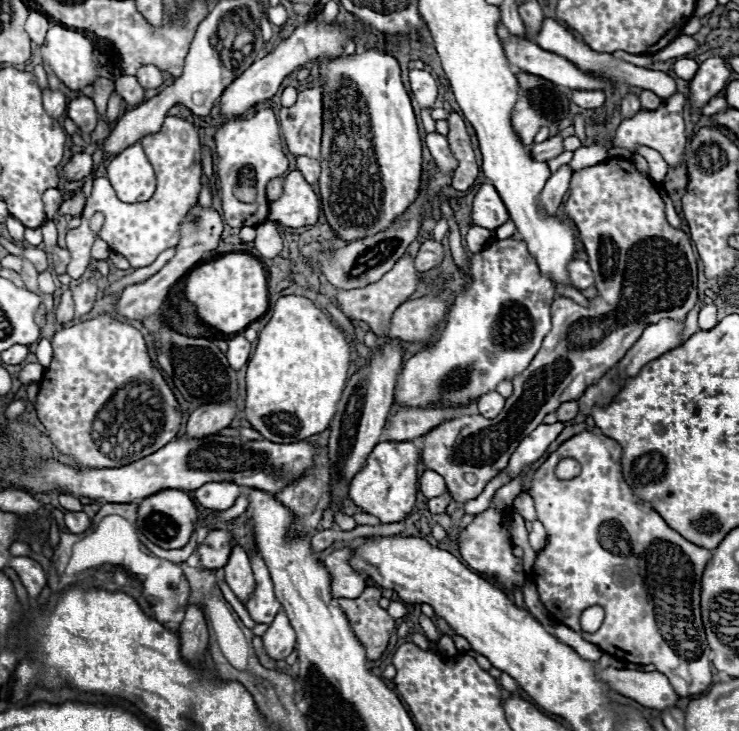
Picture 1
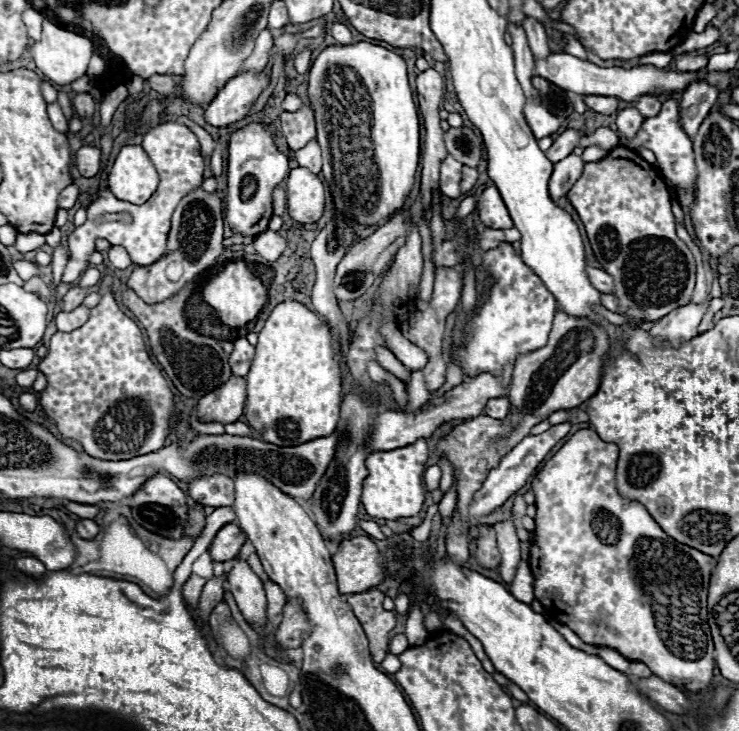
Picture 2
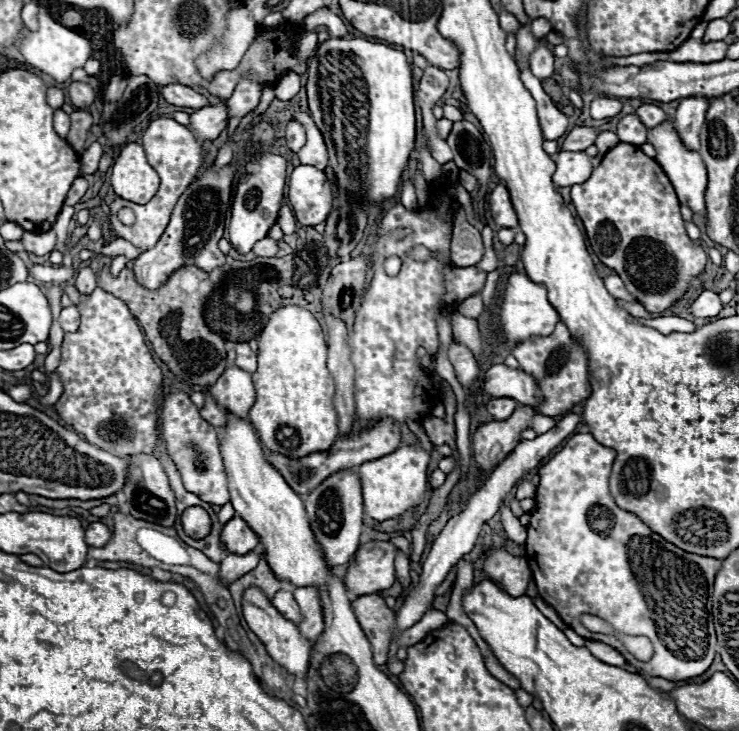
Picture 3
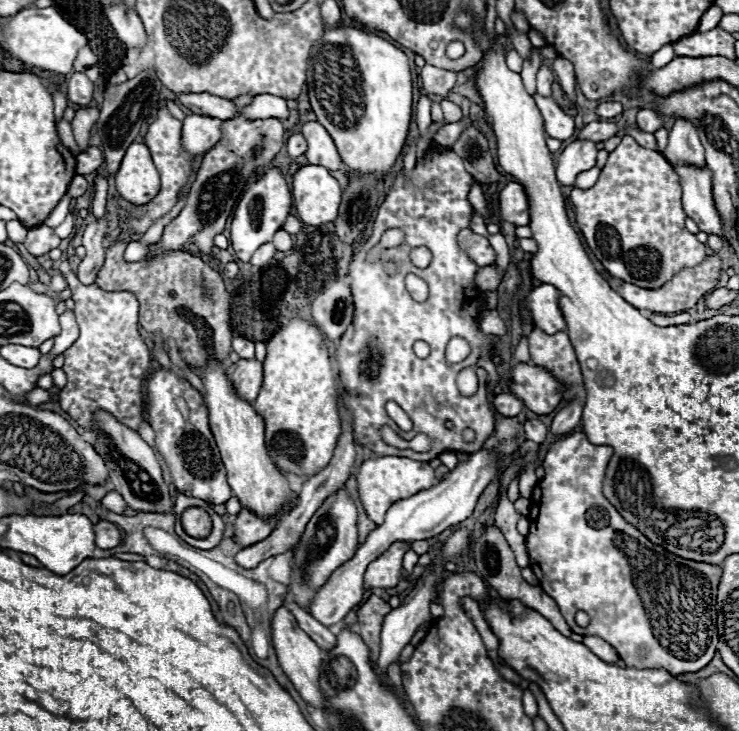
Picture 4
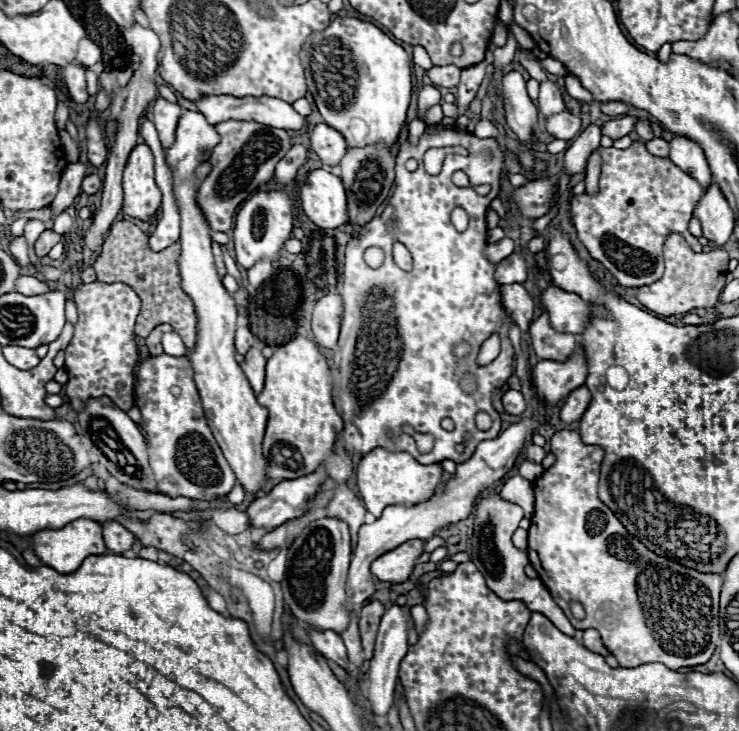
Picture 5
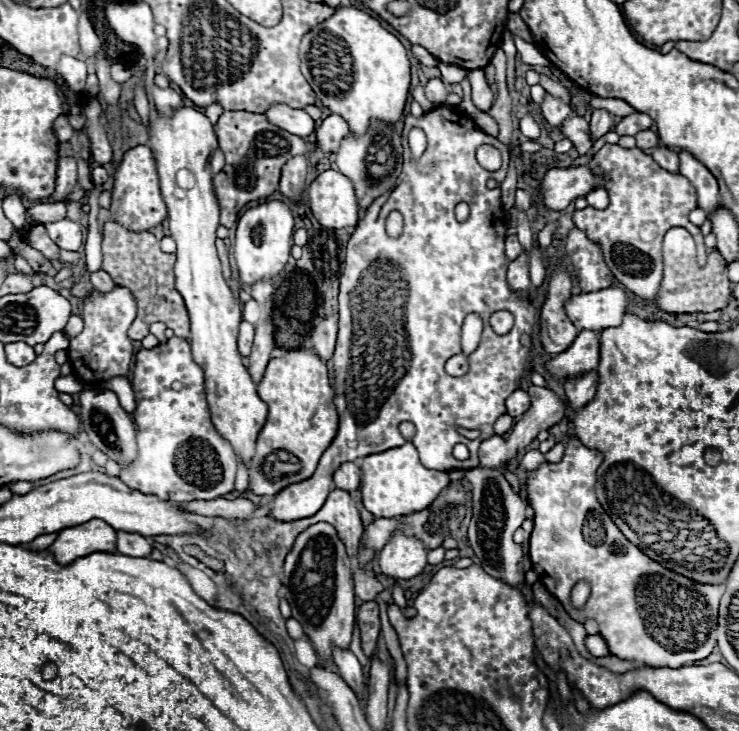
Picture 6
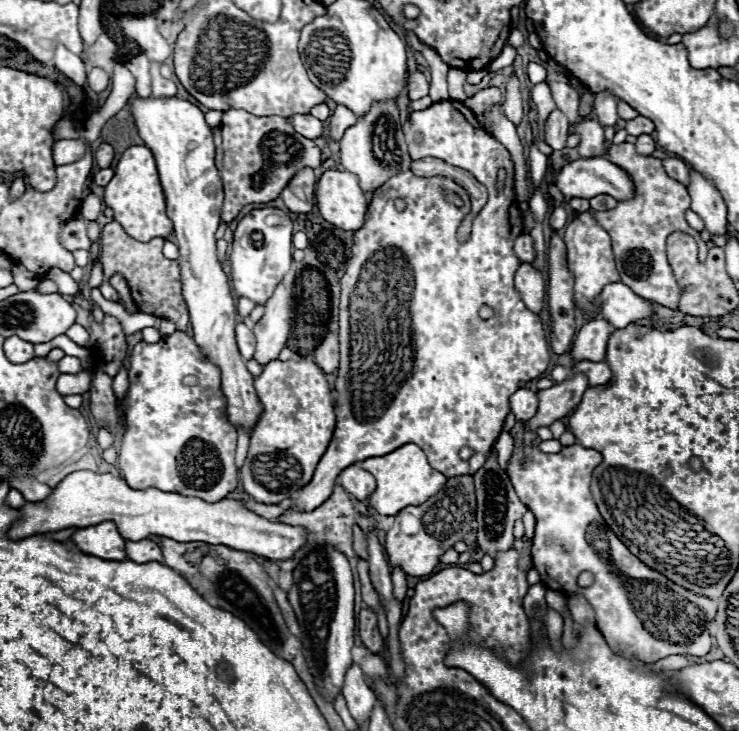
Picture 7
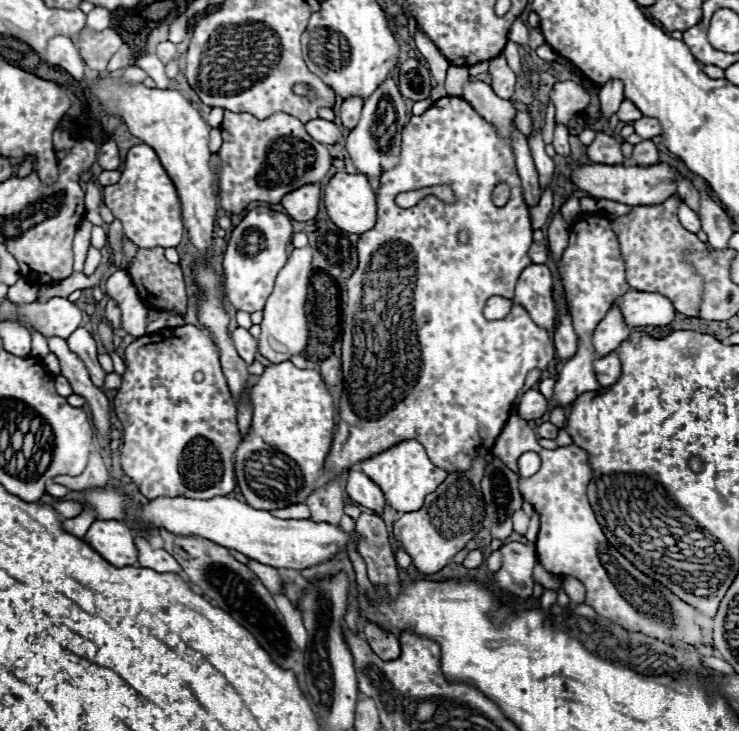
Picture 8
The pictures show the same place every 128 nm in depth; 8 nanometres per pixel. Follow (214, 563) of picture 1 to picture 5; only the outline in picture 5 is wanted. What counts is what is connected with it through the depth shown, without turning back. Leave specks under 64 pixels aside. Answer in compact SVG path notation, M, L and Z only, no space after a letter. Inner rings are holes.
M320 468L310 476L302 476L296 480L282 480L276 484L266 496L256 498L246 514L252 528L278 528L284 522L298 518L310 508L312 496L328 478L326 470Z

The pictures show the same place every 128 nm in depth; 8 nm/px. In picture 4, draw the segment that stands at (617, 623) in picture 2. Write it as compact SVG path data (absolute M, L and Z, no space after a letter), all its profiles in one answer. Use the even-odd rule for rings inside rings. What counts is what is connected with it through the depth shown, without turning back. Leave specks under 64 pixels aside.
M570 434L550 446L542 464L544 478L532 492L534 506L530 506L528 514L528 520L534 524L526 536L530 562L540 572L542 590L556 600L572 632L600 636L616 648L628 668L666 668L672 676L698 672L712 660L718 646L716 590L722 568L682 560L666 552L666 548L658 548L658 544L646 540L638 528L622 520L620 512L602 496L602 480L612 454L614 450L610 446L590 444L584 434ZM578 610L584 610L592 618L588 628L580 628L574 622ZM640 646L648 648L646 658L638 656Z

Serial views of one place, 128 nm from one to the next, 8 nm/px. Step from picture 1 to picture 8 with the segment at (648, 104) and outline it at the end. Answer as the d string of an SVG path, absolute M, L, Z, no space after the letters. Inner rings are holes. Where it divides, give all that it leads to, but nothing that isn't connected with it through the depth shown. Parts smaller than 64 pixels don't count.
M642 140L634 146L634 154L632 154L632 164L636 166L652 166L656 164L656 144L652 140Z

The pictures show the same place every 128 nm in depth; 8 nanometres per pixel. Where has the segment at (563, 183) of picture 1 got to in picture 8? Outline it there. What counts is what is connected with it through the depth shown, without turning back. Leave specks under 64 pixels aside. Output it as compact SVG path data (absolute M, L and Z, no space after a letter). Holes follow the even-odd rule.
M610 80L606 82L600 92L598 92L598 98L600 98L600 114L604 118L610 118L612 114L618 112L622 100L624 100L624 86L620 80Z

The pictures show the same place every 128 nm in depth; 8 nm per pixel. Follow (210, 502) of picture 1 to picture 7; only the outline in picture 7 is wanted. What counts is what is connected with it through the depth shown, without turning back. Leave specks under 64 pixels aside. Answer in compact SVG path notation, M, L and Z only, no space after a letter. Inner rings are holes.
M186 332L162 336L156 344L140 342L130 356L130 388L124 398L126 432L118 456L118 466L130 488L158 488L182 496L198 496L202 500L222 500L238 486L238 470L234 466L236 430L226 420L226 398L220 390L220 372L214 364L204 362L200 348Z

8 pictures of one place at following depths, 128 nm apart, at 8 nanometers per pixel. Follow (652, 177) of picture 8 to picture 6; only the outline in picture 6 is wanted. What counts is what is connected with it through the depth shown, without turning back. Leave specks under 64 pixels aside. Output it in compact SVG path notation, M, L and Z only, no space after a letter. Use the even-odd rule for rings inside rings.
M588 166L552 168L540 182L538 198L548 210L564 210L572 200L586 196L596 186L602 186L602 180Z

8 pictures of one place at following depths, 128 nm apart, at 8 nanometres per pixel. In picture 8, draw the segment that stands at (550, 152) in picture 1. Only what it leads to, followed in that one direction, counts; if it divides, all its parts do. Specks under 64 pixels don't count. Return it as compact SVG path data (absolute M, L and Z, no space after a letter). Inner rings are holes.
M642 116L640 120L634 120L632 126L634 126L636 134L638 134L642 140L650 140L650 138L662 134L662 126L660 126L660 122L654 120L654 118L648 118L648 116Z

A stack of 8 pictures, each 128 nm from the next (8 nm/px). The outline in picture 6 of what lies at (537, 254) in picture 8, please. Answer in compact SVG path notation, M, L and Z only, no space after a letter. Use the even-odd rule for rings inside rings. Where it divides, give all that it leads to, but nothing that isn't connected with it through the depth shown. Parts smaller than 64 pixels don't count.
M508 236L504 240L504 254L506 254L508 260L514 260L514 258L518 258L522 254L522 246L520 246L516 236Z

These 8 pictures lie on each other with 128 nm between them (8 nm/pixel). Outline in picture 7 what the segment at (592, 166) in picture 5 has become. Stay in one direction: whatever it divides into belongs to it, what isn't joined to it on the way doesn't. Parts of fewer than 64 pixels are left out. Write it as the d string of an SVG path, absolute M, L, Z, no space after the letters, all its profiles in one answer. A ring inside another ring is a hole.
M598 195L589 200L590 208L594 210L600 210L600 212L606 212L606 210L612 210L618 202L608 195Z

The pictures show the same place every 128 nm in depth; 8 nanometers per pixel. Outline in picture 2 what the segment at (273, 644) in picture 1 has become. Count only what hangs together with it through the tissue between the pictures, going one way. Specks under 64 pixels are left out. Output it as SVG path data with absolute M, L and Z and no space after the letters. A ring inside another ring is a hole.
M290 600L282 610L282 622L274 632L274 640L280 648L300 648L304 632L310 630L310 624L306 620L306 614L298 600Z

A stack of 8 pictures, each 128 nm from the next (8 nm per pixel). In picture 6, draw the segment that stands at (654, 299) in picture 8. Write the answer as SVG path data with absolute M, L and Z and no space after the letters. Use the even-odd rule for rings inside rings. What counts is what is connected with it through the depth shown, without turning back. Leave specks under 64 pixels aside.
M604 288L598 292L570 296L564 304L568 320L578 330L604 330L622 324L628 298L620 288Z

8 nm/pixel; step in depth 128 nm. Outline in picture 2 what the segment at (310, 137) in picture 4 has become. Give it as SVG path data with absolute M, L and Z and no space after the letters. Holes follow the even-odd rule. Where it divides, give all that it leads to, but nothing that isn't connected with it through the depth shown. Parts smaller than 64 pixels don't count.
M288 92L286 98L284 98L284 102L282 102L282 108L284 108L286 112L296 112L296 110L300 110L300 106L302 106L300 96L294 94L294 92ZM310 142L302 150L298 150L296 152L296 162L302 168L308 168L310 172L318 174L320 168L322 168L322 158L320 158L320 146L318 146L318 142Z

